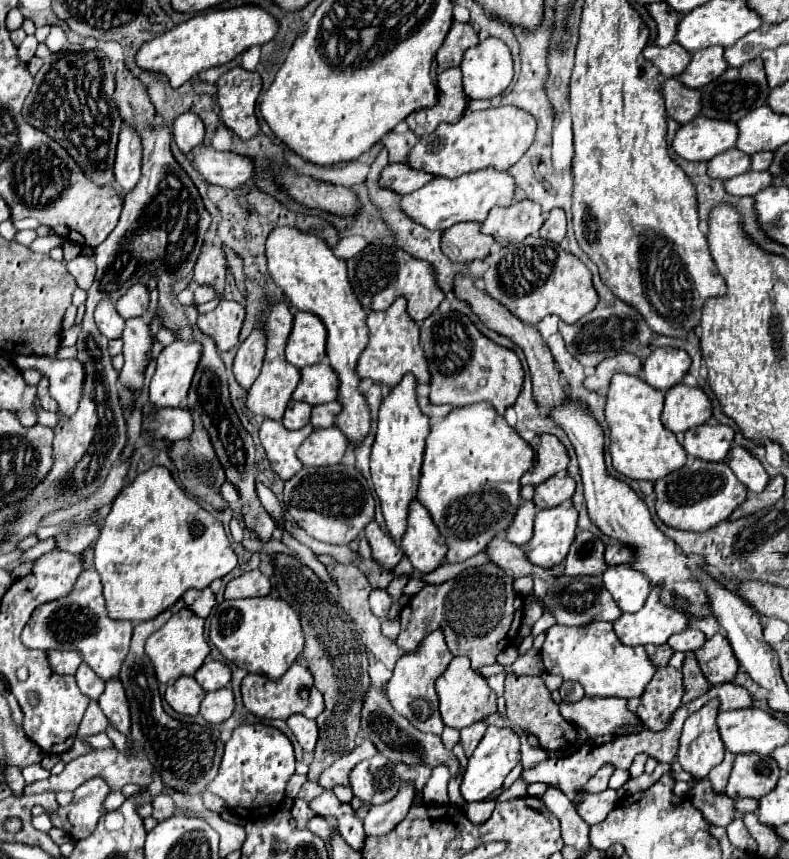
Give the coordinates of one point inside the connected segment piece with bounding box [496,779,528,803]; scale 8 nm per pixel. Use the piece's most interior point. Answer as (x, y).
(519, 788)

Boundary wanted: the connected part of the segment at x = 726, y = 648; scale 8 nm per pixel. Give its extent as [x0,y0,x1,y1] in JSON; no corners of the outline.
[694,633,738,685]

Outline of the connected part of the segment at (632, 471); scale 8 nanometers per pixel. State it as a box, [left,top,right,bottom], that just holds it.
[604,373,686,481]

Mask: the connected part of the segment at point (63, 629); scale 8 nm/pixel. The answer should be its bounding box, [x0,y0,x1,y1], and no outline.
[20,569,134,681]

